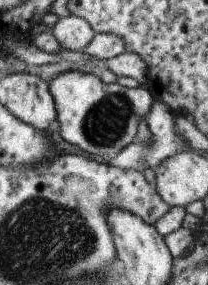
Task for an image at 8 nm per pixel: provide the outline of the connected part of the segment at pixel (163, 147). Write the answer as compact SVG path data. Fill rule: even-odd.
M153 100L153 107L149 109L147 127L149 128L149 141L137 139L125 147L115 158L104 160L108 165L144 172L145 169L159 167L169 155L177 155L179 151L190 151L187 141L177 133L173 110L161 101Z

